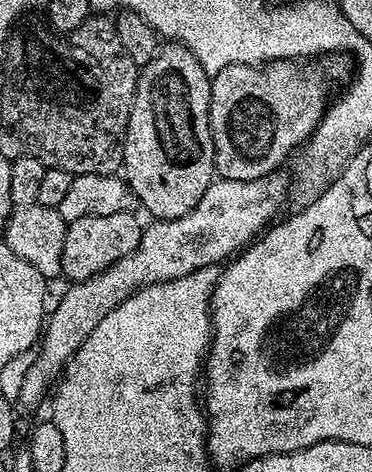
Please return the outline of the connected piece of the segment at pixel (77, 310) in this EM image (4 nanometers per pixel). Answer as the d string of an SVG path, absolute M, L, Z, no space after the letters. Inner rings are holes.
M273 172L258 180L217 177L210 188L206 188L202 200L198 200L198 204L194 204L186 216L156 220L151 223L153 226L145 225L138 248L130 252L130 256L110 264L110 268L86 280L71 283L67 287L69 290L61 296L60 303L53 310L51 307L47 315L33 364L26 372L16 402L32 410L44 397L45 401L68 365L69 358L88 339L90 332L98 328L102 316L118 308L118 304L125 302L131 294L137 294L155 282L169 282L195 270L223 263L259 238L273 221L271 218L283 208L288 194L290 198L289 179L287 182L282 175Z

